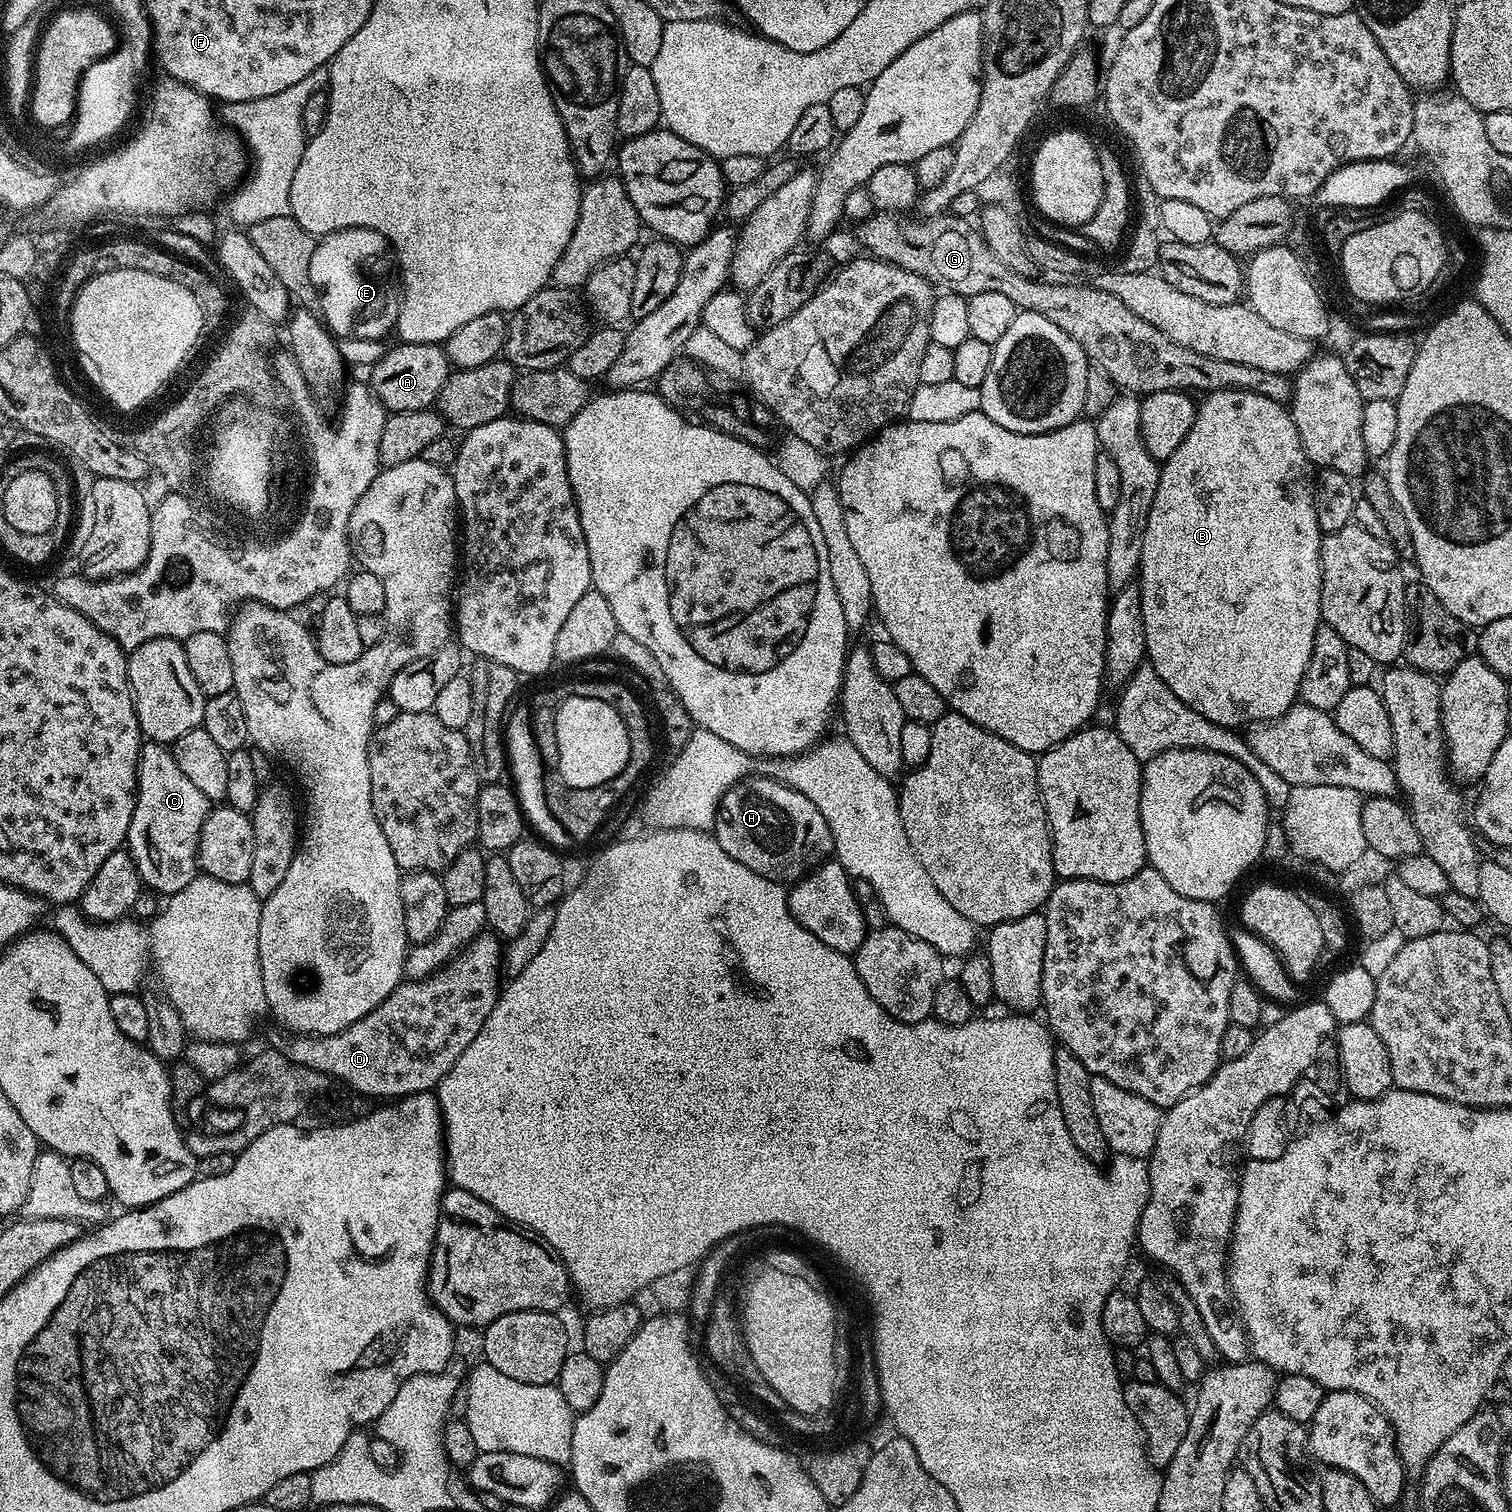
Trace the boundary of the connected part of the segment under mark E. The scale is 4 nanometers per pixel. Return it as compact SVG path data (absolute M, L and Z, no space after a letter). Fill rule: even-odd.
M347 228L323 237L310 258L310 282L316 291L318 312L324 327L333 337L380 342L387 332L391 333L395 329L402 296L398 291L398 268L394 263L394 253L382 234L369 228Z

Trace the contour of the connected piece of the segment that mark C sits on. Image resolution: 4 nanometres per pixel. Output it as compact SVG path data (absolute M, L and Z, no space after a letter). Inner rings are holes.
M151 742L141 743L136 771L134 818L130 818L126 851L145 889L169 897L196 879L198 838L209 811L210 801L206 794L197 790L187 780L186 774L178 770L178 762L174 762L171 747Z

